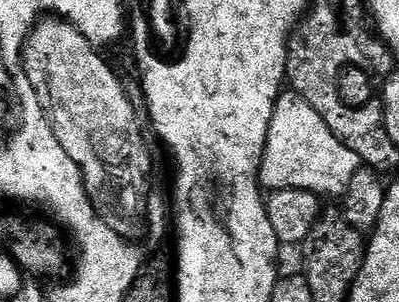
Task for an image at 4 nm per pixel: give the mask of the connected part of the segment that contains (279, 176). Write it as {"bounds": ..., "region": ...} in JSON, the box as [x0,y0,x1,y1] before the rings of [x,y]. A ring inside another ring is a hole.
{"bounds":[259,89,362,199],"region":[[[292,89],[280,92],[270,122],[265,153],[260,159],[259,184],[264,190],[305,190],[339,199],[345,195],[353,175],[362,165],[357,153],[341,143],[323,117],[301,95]]]}

